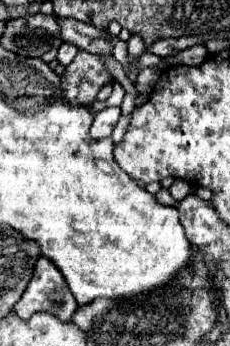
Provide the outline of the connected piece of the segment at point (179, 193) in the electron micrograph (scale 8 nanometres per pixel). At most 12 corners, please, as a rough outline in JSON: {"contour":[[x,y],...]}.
{"contour":[[175,180],[169,188],[173,200],[179,202],[191,192],[187,180]]}

